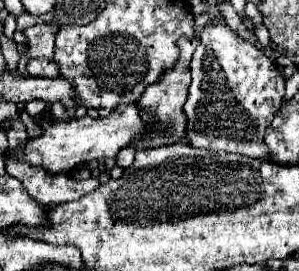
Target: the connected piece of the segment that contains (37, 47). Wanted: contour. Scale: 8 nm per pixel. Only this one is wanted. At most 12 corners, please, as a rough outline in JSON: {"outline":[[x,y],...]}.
{"outline":[[57,24],[23,30],[29,58],[53,58]]}

